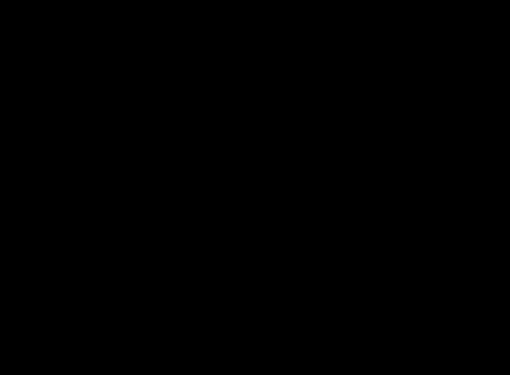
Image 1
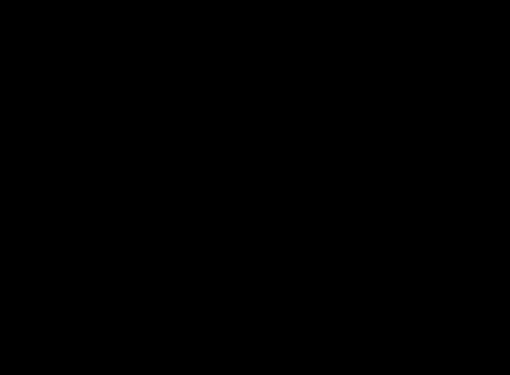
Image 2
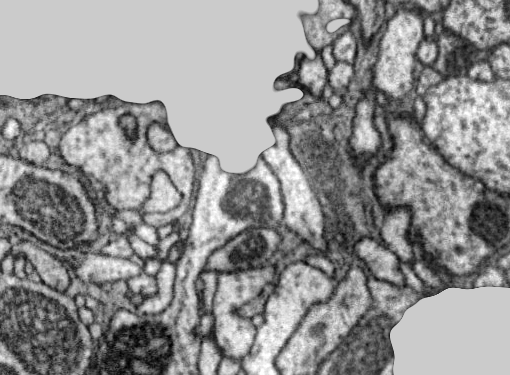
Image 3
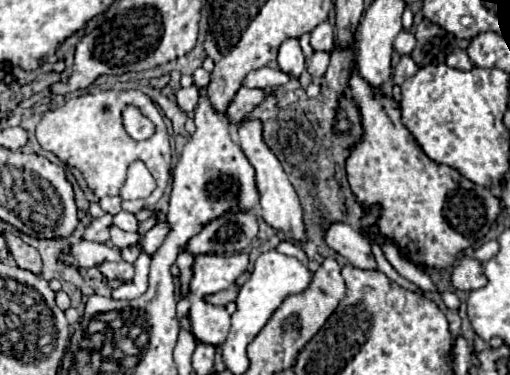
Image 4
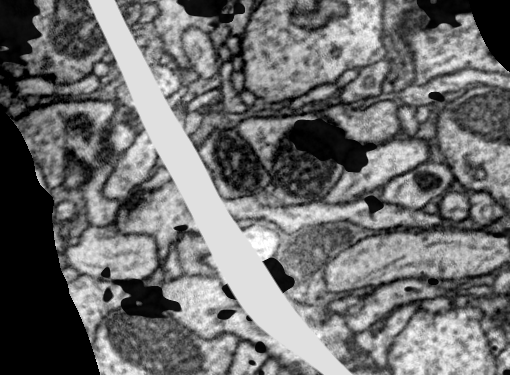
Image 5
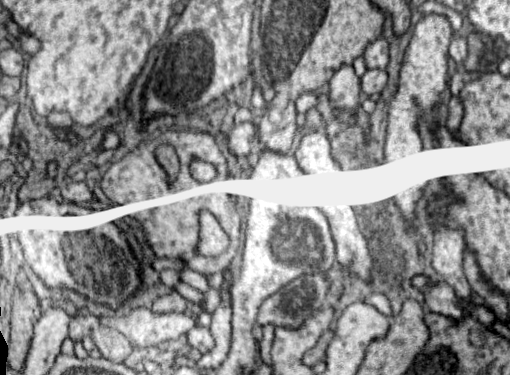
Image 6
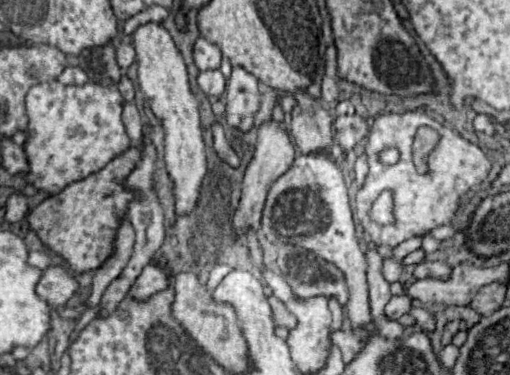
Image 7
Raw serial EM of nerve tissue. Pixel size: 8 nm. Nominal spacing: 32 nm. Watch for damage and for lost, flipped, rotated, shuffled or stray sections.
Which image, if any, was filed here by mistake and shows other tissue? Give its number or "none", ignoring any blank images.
none

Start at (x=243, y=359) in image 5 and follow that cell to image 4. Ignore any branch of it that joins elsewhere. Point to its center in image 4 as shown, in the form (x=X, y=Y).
(x=344, y=238)

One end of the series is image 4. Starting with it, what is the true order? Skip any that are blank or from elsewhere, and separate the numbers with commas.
4, 3, 6, 7, 5

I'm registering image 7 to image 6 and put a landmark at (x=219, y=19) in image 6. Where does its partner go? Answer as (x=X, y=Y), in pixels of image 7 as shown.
(x=362, y=23)

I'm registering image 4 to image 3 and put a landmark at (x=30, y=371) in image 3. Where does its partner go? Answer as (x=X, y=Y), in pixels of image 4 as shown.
(x=5, y=357)

